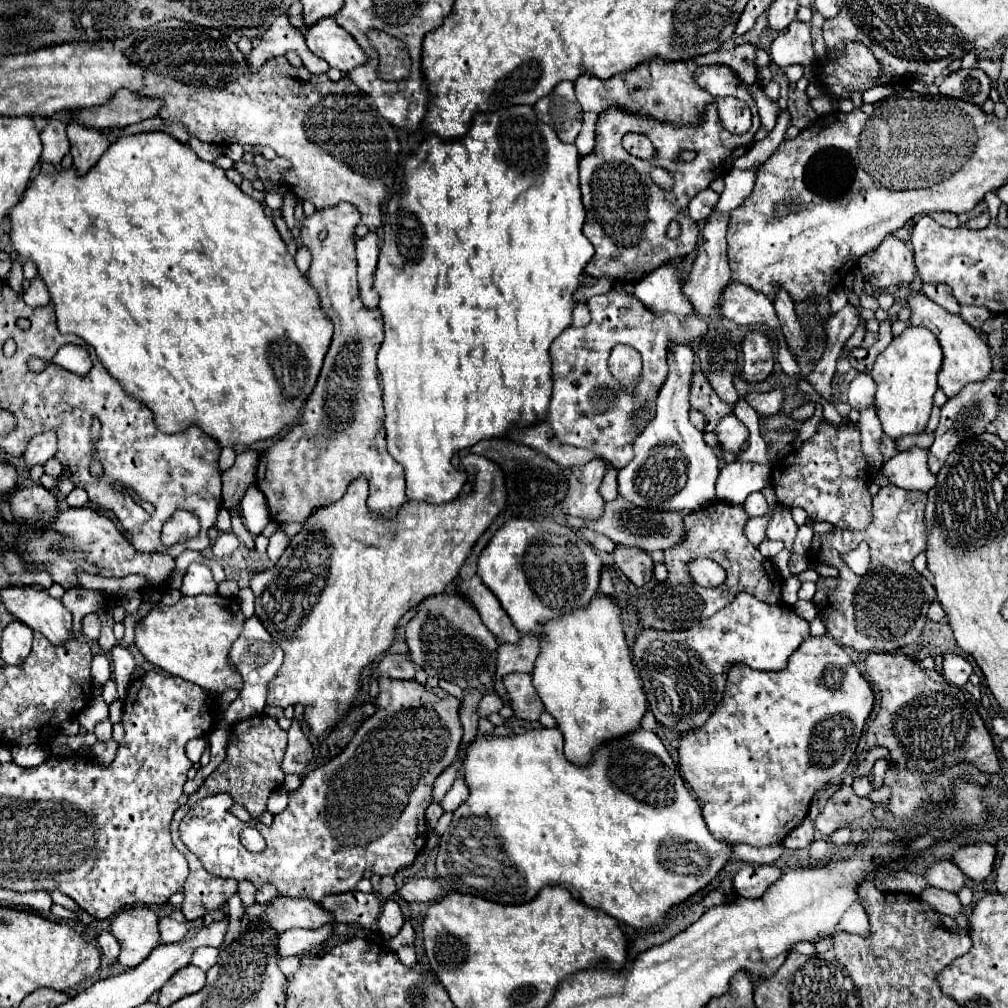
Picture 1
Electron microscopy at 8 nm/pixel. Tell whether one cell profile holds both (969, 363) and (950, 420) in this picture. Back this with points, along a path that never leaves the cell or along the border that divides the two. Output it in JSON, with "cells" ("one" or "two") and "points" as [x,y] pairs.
{"cells":"two","points":[[949,399],[959,395],[968,384],[987,380],[995,369]]}

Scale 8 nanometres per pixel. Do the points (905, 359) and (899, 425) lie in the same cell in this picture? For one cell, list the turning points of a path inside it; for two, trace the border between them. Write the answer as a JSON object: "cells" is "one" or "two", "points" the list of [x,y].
{"cells":"one","points":[[898,424]]}

